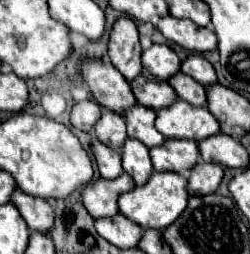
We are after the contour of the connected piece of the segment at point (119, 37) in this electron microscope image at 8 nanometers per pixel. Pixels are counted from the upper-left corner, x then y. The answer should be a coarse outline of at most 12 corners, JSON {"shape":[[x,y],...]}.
{"shape":[[135,22],[111,28],[109,60],[129,82],[141,74]]}

